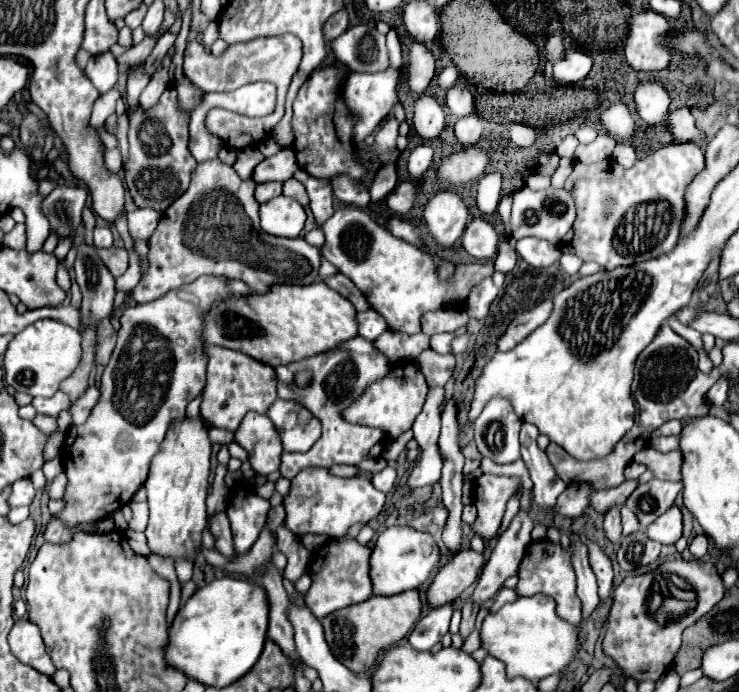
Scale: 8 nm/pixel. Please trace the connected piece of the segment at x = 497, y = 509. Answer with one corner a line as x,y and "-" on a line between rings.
482,474
474,480
474,504
478,508
476,522
472,524
474,534
488,540
498,532
506,502
518,486
520,480
508,476

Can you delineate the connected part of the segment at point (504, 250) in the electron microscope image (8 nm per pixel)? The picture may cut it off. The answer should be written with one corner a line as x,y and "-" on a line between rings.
506,238
498,244
498,254
494,258
494,266
500,272
510,272
516,266
516,240
514,238

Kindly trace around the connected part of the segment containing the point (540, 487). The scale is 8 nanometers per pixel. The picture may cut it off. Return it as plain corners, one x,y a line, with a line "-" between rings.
522,424
520,430
520,444
522,444
522,460
526,462
534,488
534,502
538,504
538,508
542,508
542,512
552,512
556,498
566,490
566,484
558,478
558,474
554,472
552,464
548,462
546,452
542,452
536,444
538,438
538,430
534,424

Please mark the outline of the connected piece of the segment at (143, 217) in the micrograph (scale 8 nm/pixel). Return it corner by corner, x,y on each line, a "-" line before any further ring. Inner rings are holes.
138,208
128,212
128,230
134,240
148,240
160,222
160,214
152,208

